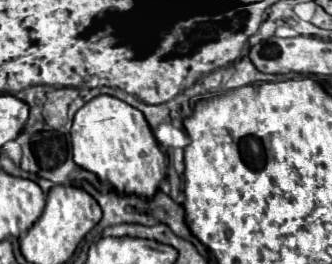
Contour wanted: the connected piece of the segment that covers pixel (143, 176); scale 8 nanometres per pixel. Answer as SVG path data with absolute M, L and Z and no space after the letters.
M100 94L76 112L70 134L74 162L80 168L94 172L100 180L108 180L122 194L138 194L142 198L156 194L158 182L164 178L166 158L140 110L114 96Z

